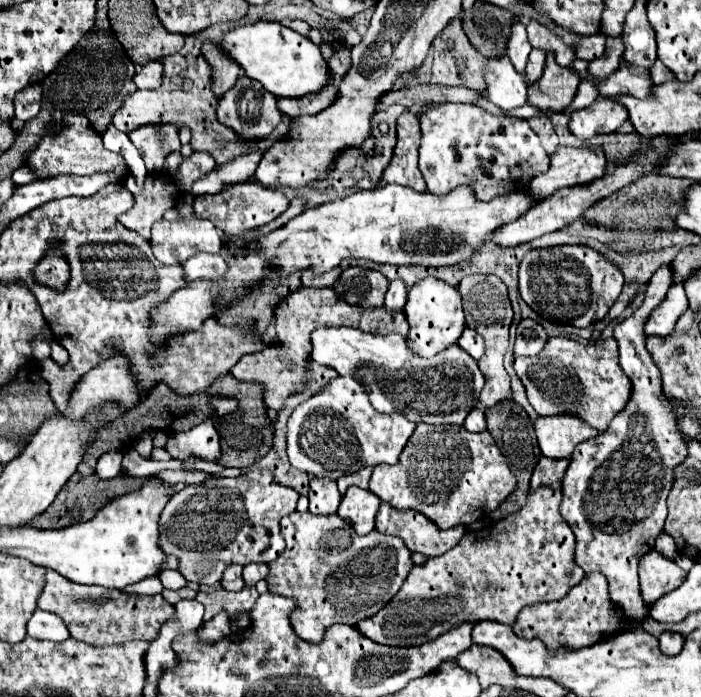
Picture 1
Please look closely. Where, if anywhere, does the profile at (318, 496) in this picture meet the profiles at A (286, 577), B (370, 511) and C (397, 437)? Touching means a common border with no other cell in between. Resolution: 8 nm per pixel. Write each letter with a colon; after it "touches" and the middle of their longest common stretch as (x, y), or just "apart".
A: touches (321, 513)
B: touches (339, 503)
C: touches (324, 476)

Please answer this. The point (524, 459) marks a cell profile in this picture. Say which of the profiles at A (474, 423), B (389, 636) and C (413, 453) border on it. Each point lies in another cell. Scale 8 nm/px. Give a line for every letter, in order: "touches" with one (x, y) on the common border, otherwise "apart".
A: touches (485, 421)
B: touches (511, 513)
C: touches (508, 466)

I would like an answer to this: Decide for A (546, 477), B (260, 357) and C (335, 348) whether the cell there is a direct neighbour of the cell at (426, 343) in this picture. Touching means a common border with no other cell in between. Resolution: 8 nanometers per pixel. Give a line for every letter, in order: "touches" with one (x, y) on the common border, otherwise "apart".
A: apart
B: touches (407, 323)
C: touches (422, 355)

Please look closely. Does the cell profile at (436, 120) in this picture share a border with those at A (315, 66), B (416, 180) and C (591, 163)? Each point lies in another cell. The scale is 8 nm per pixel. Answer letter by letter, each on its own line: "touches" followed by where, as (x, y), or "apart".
A: apart
B: touches (418, 154)
C: touches (539, 172)

